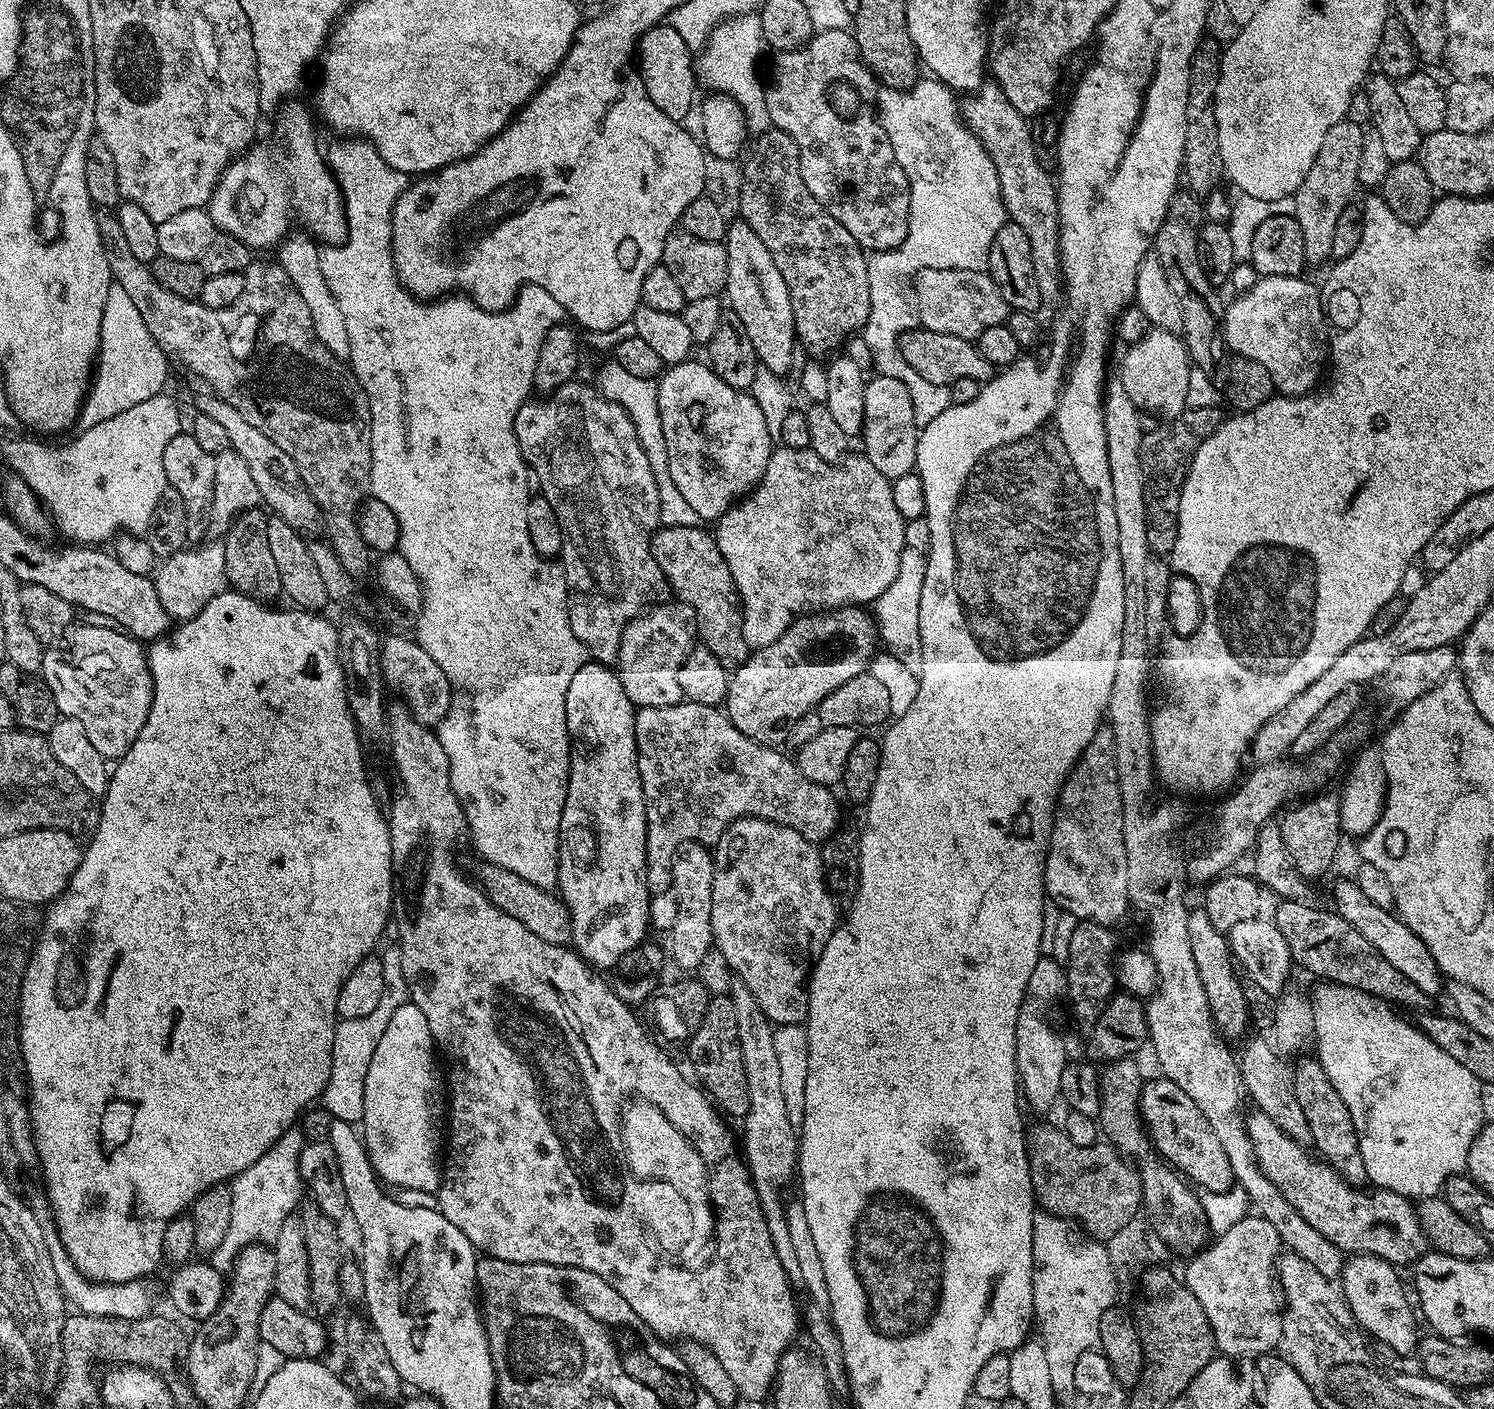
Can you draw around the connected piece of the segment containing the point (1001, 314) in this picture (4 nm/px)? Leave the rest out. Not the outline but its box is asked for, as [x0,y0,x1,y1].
[914,268,1010,342]

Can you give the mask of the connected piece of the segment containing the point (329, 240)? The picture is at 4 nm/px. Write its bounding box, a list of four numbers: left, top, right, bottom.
[207,108,348,250]

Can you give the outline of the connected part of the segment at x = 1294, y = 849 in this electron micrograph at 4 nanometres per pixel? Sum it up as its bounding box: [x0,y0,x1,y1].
[1278,790,1342,882]

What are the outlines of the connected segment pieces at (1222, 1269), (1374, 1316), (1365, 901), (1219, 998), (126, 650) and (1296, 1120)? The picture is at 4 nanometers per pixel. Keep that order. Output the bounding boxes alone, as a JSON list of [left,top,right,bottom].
[[1182,1214,1285,1358],[1340,1255,1420,1358],[1332,879,1442,998],[1186,906,1248,1037],[39,622,152,762],[1238,1040,1311,1146]]

